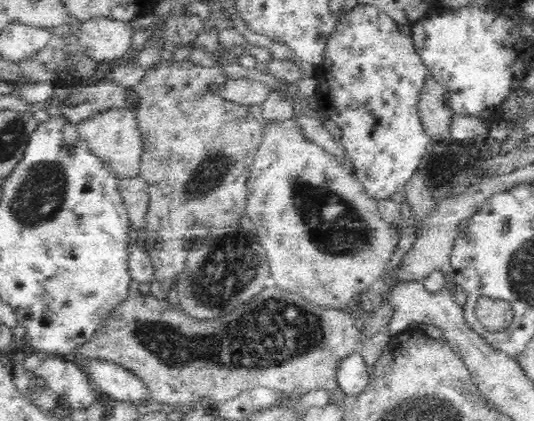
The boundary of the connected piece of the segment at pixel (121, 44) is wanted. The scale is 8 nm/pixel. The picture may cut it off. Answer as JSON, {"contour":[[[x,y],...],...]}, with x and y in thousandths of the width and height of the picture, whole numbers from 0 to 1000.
{"contour":[[[176,38],[154,50],[148,67],[148,102],[157,126],[184,150],[228,138],[247,109],[251,69],[236,48],[206,38]]]}

